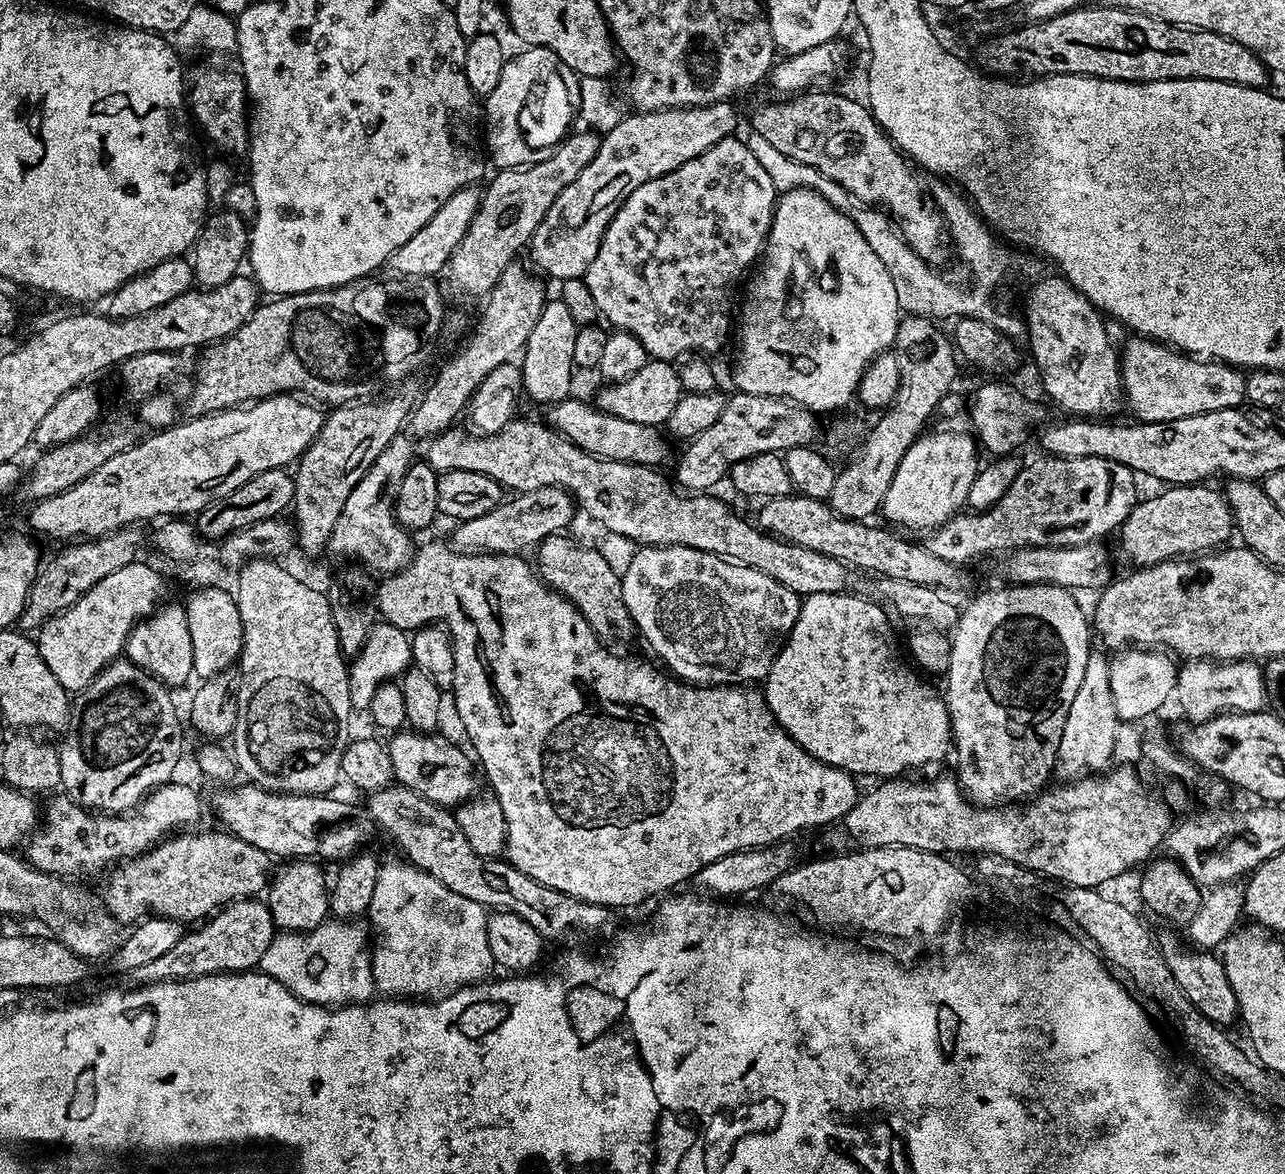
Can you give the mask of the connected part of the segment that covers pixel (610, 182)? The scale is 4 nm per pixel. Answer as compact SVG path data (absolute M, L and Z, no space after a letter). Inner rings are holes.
M731 103L711 104L701 108L663 108L657 112L633 111L625 115L618 122L614 130L603 133L598 152L594 155L594 160L578 174L578 178L566 186L557 198L550 210L546 211L546 216L542 218L541 224L532 235L530 251L532 250L532 260L536 263L535 271L545 277L553 276L556 282L568 279L583 278L590 262L598 258L598 246L622 202L638 190L646 182L654 178L662 178L678 166L698 158L698 154L706 154L710 146L722 142L727 136L733 135L736 128L736 112L732 109Z

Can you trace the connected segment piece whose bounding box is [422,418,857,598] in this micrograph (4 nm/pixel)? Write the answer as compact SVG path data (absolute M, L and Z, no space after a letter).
M513 418L496 434L482 436L471 431L463 432L460 426L448 427L445 432L427 441L428 449L423 449L422 456L426 463L437 474L450 470L474 470L474 474L486 474L494 478L501 488L519 494L530 490L542 490L546 486L566 488L581 509L590 514L590 518L605 533L624 535L632 539L637 546L690 546L694 550L713 552L723 556L725 560L733 560L735 564L745 564L754 570L762 570L762 574L770 574L774 582L782 582L791 592L803 598L810 594L834 594L847 592L853 586L857 573L847 564L834 558L826 558L826 554L818 554L818 550L806 550L806 546L791 544L770 535L763 528L743 520L730 505L716 494L685 494L674 486L655 467L647 464L627 464L617 460L603 460L600 456L591 456L576 444L561 436L555 428L547 423L539 424L536 420L520 420Z

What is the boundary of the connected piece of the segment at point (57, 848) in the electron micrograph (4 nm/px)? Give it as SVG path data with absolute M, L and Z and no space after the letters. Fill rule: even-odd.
M169 782L158 786L144 798L144 801L138 806L137 814L97 814L87 808L83 808L81 804L75 804L69 796L56 794L51 797L52 800L48 804L48 809L43 809L42 823L32 833L27 841L26 859L32 867L49 872L51 876L61 878L75 877L75 872L80 876L96 876L100 871L111 869L113 866L125 861L131 860L134 856L140 856L161 840L179 833L181 830L191 829L204 816L204 808L206 812L206 804L200 801L200 796L192 788L187 788L184 784L176 784L177 782Z

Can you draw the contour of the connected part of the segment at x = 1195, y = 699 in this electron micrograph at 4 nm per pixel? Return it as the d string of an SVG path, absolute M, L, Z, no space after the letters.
M1207 658L1202 660L1189 660L1183 665L1176 673L1176 691L1174 693L1175 703L1180 703L1180 708L1189 717L1187 718L1191 723L1201 724L1206 722L1210 718L1220 715L1221 712L1258 712L1265 707L1266 693L1264 691L1264 674L1261 665L1257 661L1251 660L1229 660L1227 662L1217 662L1215 660L1209 660Z

